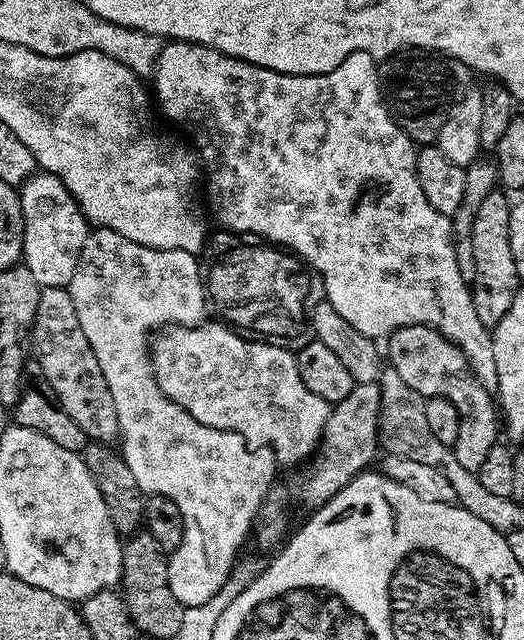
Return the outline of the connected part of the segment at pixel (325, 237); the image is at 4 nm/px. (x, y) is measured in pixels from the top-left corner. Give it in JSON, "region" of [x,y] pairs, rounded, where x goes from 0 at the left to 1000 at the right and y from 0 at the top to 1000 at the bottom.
{"region":[[[332,63],[315,67],[311,73],[307,73],[305,89],[298,94],[298,105],[294,108],[294,127],[298,125],[298,144],[294,138],[294,156],[302,164],[302,169],[302,161],[305,161],[307,172],[313,173],[315,178],[321,180],[332,192],[345,194],[345,197],[351,198],[355,205],[359,205],[361,216],[357,214],[357,217],[370,227],[372,236],[378,239],[387,261],[393,264],[395,323],[401,327],[403,336],[405,331],[408,336],[412,336],[412,344],[422,350],[418,353],[422,358],[433,359],[445,366],[468,366],[466,363],[483,363],[483,366],[489,367],[483,370],[494,372],[504,378],[517,378],[529,384],[540,384],[544,389],[555,391],[559,395],[563,395],[563,398],[571,400],[582,413],[594,413],[597,422],[603,423],[605,433],[609,433],[609,436],[615,439],[615,456],[622,464],[624,473],[634,475],[637,478],[637,484],[645,484],[645,491],[653,491],[653,497],[660,497],[660,503],[668,503],[668,509],[676,509],[676,516],[691,516],[691,522],[698,522],[700,525],[708,525],[712,528],[737,528],[740,523],[744,523],[746,519],[760,516],[767,509],[809,506],[815,509],[815,513],[830,513],[832,517],[842,519],[842,522],[847,523],[853,531],[866,534],[872,538],[872,541],[876,541],[876,544],[882,547],[882,553],[893,563],[893,570],[901,573],[901,583],[906,584],[906,588],[912,589],[914,594],[918,594],[918,597],[922,597],[922,600],[933,606],[933,609],[945,608],[947,580],[943,578],[943,534],[939,533],[939,522],[933,513],[920,509],[920,503],[912,503],[912,491],[905,484],[901,453],[895,439],[885,438],[882,434],[882,422],[874,422],[870,377],[866,373],[866,364],[863,359],[865,339],[836,334],[836,328],[828,328],[828,322],[821,322],[821,316],[813,316],[813,303],[805,303],[805,291],[798,284],[798,272],[794,270],[794,239],[798,236],[796,227],[788,225],[781,213],[777,213],[777,209],[773,209],[773,206],[767,205],[761,197],[758,197],[754,188],[748,184],[746,175],[740,172],[740,164],[733,159],[733,153],[725,141],[725,116],[721,111],[719,95],[714,92],[714,89],[698,81],[672,81],[666,84],[666,89],[668,97],[676,94],[679,100],[687,100],[687,103],[691,103],[691,106],[687,106],[687,116],[695,116],[695,119],[687,119],[687,122],[691,122],[691,125],[710,125],[710,131],[698,131],[698,134],[679,134],[679,138],[672,138],[672,166],[676,166],[676,169],[672,169],[672,175],[676,175],[676,178],[664,178],[664,188],[649,188],[649,191],[653,191],[653,197],[637,197],[637,200],[626,206],[626,219],[618,219],[618,216],[615,216],[615,219],[611,219],[611,216],[607,216],[607,219],[595,219],[595,216],[599,216],[599,209],[588,209],[588,216],[592,216],[592,225],[576,225],[576,222],[580,222],[580,209],[576,209],[576,219],[573,219],[573,216],[561,209],[561,200],[550,200],[550,197],[553,197],[553,184],[557,184],[557,181],[553,181],[553,169],[550,169],[550,166],[553,166],[553,163],[550,163],[550,147],[546,147],[546,141],[550,141],[550,125],[542,125],[542,113],[525,113],[523,109],[502,106],[490,100],[479,100],[468,94],[456,94],[445,88],[435,88],[429,81],[418,81],[406,75],[399,75],[393,69],[363,69],[357,63]]]}

